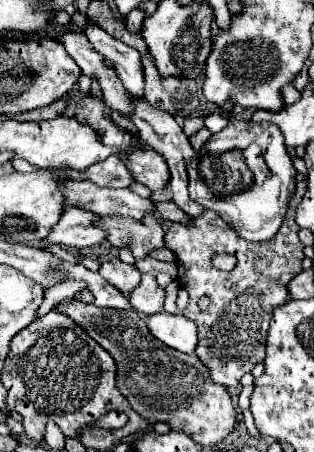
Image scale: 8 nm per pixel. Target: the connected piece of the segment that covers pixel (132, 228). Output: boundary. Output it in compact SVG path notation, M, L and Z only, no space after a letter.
M148 212L142 220L100 216L96 226L106 230L106 242L114 248L130 248L136 260L148 256L152 248L164 246L164 230L152 212Z

